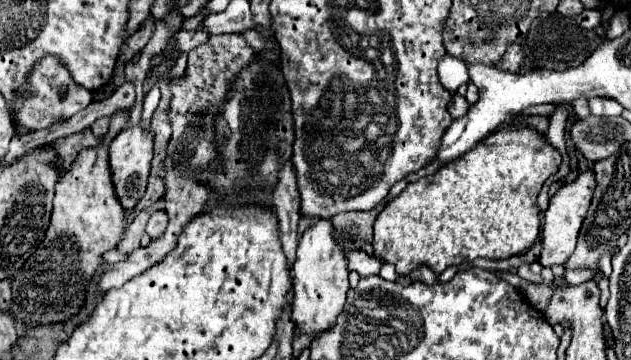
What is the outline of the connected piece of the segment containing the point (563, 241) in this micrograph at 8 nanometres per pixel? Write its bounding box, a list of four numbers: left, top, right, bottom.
[538,172,596,268]

